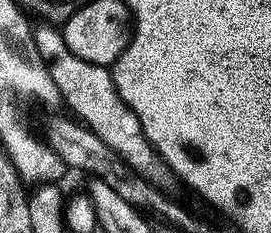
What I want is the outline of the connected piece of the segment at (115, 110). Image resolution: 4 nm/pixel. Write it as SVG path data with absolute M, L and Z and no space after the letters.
M52 24L38 25L32 31L31 42L33 46L37 45L37 50L41 53L40 61L58 85L61 102L65 106L69 105L78 114L76 117L88 126L95 136L99 136L103 144L110 146L133 173L140 174L158 188L169 188L165 186L175 182L175 175L161 159L157 149L147 140L143 124L139 124L135 112L119 96L114 71L108 66L87 64L87 60L79 60L79 56L75 56L75 52L67 48L64 33Z

